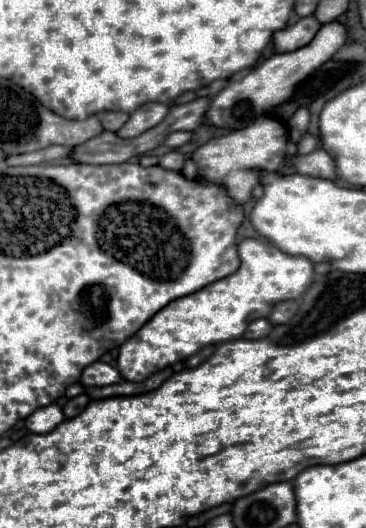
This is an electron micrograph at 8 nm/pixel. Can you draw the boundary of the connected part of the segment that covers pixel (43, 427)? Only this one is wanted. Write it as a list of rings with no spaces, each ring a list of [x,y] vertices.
[[[51,403],[47,407],[37,409],[33,415],[25,419],[25,425],[31,433],[49,433],[53,431],[61,421],[65,419],[61,407],[57,403]]]

